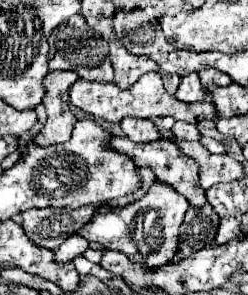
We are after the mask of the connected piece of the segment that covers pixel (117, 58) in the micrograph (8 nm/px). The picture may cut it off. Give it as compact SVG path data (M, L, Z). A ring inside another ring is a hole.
M106 31L104 37L110 43L110 57L112 57L112 67L114 67L114 83L120 89L128 89L130 85L134 85L142 73L150 73L156 71L160 73L160 67L150 59L150 57L142 57L142 55L134 55L130 53L122 41L116 37L114 31Z

